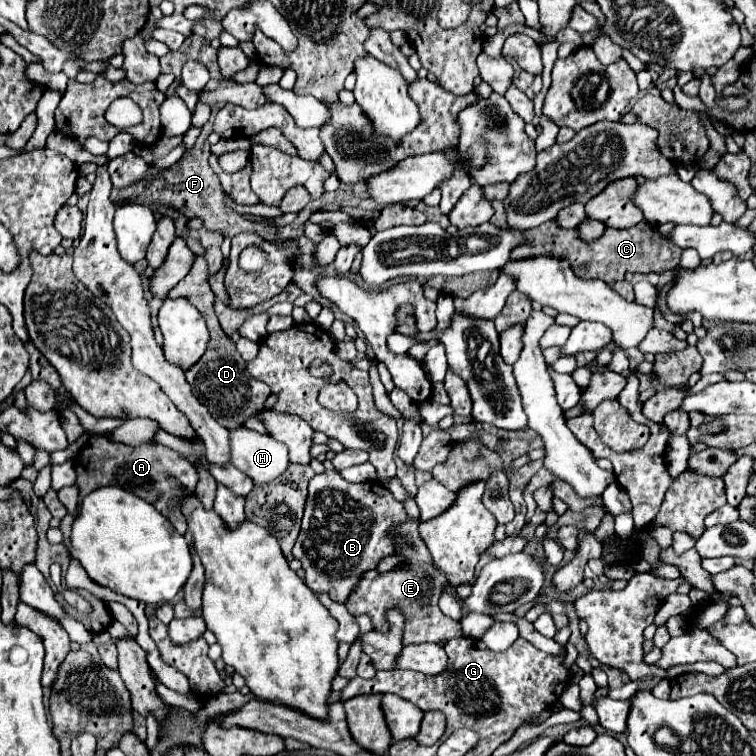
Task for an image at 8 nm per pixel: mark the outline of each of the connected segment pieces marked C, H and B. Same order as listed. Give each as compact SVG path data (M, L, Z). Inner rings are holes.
M555 219L545 221L539 227L521 231L525 233L525 243L521 247L515 247L511 251L511 259L525 259L525 257L539 257L539 255L549 255L549 257L561 257L571 261L571 269L579 273L579 277L585 279L603 279L605 283L611 285L611 289L617 289L617 293L629 301L633 301L631 285L625 281L627 271L639 271L639 273L649 273L649 271L665 271L665 269L675 269L679 265L679 255L681 249L677 249L673 243L667 239L661 239L657 229L643 221L641 225L635 225L631 229L605 229L603 237L595 241L583 241L579 239L577 229L563 229L555 223Z
M237 427L229 431L231 463L249 475L253 483L267 483L277 479L289 465L287 449L271 435Z
M335 469L311 477L301 533L293 547L293 557L303 563L307 587L343 603L359 575L375 569L379 559L393 553L393 539L387 537L387 529L393 521L405 519L403 505L379 481L347 483Z

